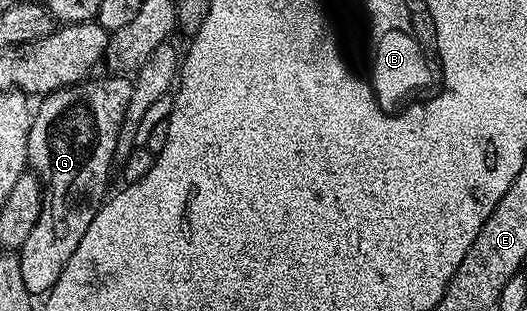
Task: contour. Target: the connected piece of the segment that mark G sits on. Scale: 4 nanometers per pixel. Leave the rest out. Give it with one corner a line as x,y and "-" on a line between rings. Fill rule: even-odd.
127,75
106,76
99,77
96,81
87,79
78,85
69,85
65,89
58,89
55,93
46,94
31,118
29,165
38,173
45,192
43,210
37,219
37,227
33,227
29,239
25,239
23,248
18,250
17,256
25,291
29,291
32,295
50,293
57,279
61,279
61,271
65,263
69,263
69,255
77,251
77,243
81,243
85,231
89,231
89,223
93,223
99,206
108,196
107,176
111,173
111,161
116,160
115,148
121,123
131,102
132,78

